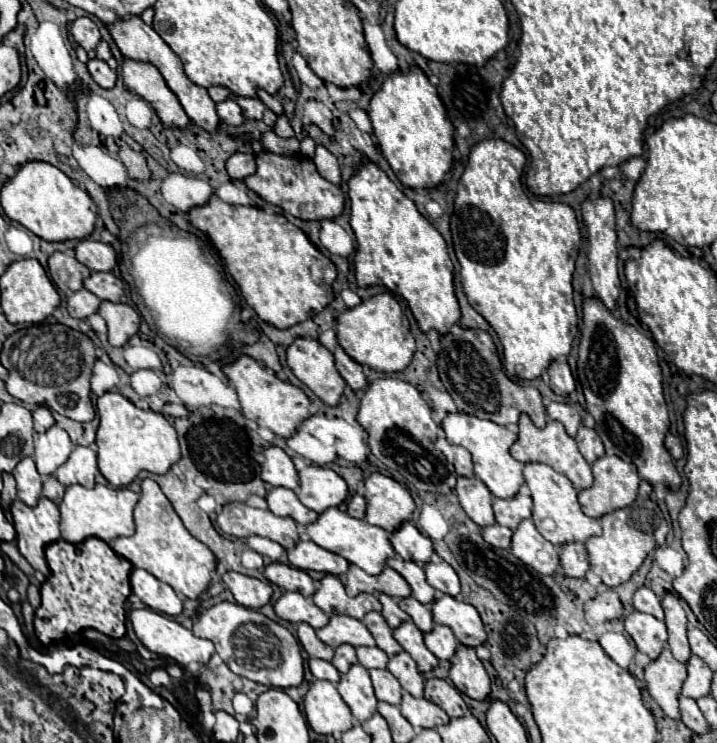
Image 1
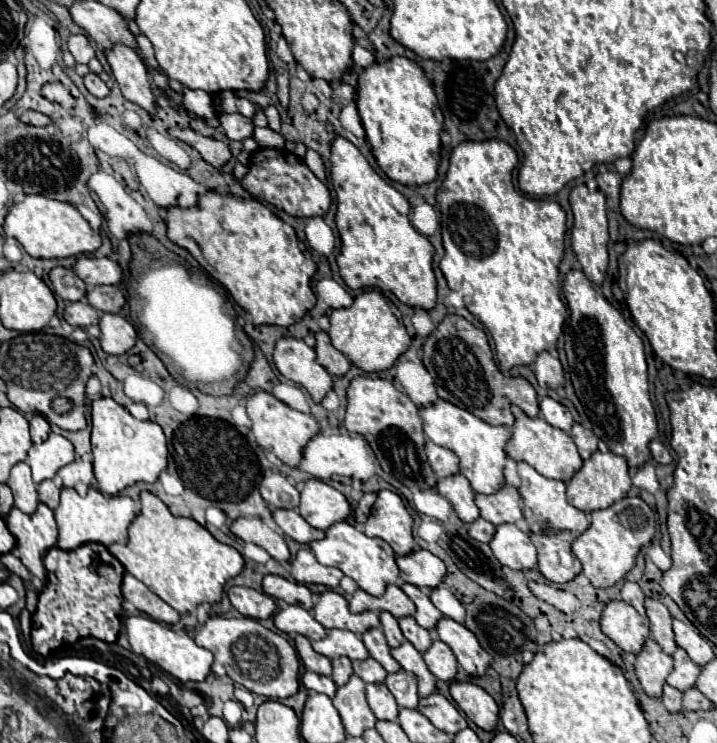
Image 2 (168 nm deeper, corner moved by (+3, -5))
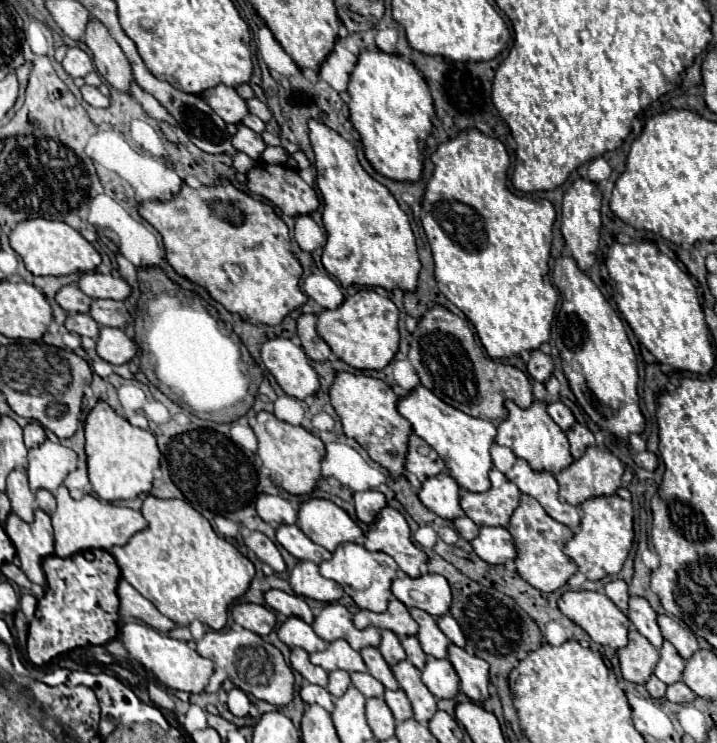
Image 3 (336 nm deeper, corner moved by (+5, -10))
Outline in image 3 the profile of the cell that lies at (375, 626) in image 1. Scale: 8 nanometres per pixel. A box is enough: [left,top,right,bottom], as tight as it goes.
[360,646,400,690]

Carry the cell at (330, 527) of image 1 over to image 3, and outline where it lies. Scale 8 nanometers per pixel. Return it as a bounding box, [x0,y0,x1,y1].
[320,542,398,612]

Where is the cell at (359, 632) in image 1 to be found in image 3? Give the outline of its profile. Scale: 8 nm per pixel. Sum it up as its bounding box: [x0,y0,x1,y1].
[310,640,366,672]

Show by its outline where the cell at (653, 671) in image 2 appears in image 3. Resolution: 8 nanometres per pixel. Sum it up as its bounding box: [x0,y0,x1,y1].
[618,630,660,684]

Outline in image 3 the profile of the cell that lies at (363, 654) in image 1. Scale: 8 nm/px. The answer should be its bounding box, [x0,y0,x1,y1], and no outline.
[350,672,384,696]

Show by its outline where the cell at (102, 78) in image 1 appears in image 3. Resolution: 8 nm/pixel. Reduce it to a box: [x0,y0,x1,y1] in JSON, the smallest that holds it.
[82,84,110,108]

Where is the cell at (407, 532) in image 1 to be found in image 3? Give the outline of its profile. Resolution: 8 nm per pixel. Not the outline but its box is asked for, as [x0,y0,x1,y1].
[392,574,450,616]

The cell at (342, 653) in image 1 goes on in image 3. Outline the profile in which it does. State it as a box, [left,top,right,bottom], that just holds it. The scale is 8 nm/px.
[328,670,350,696]

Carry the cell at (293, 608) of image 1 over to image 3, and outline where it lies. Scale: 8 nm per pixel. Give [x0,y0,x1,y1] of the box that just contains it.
[278,616,326,652]

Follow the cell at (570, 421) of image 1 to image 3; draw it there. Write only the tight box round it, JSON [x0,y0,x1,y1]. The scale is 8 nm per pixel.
[548,402,574,432]

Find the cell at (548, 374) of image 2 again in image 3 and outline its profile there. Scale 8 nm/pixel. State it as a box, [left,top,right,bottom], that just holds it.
[528,350,554,382]

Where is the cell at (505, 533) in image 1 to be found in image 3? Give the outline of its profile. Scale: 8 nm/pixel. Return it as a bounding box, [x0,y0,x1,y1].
[454,518,480,540]

